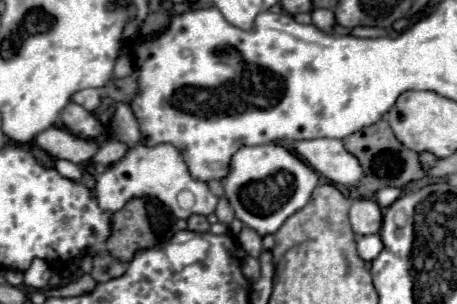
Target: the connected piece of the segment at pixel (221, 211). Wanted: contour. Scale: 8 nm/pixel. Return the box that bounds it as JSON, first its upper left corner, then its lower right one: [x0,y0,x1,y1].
[216,196,234,224]

